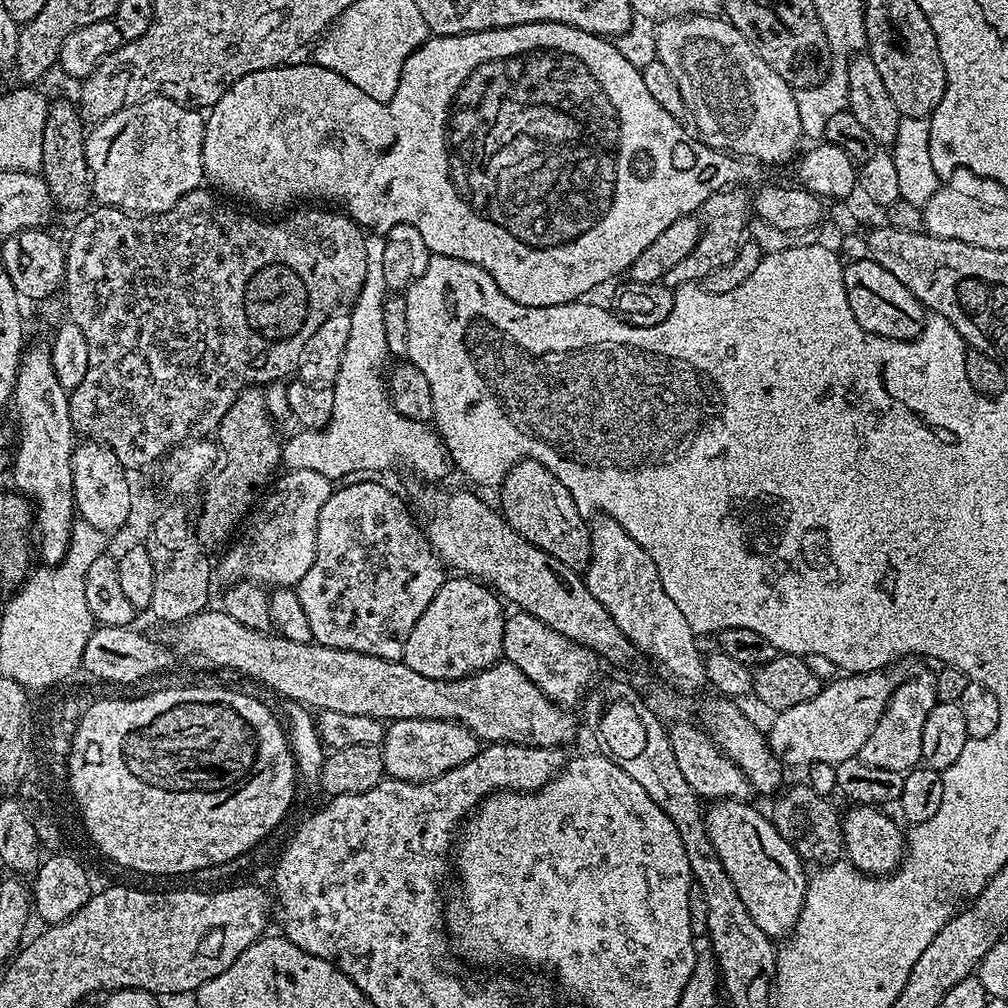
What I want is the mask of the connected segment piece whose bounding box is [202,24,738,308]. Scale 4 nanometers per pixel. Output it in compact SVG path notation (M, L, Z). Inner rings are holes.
M519 24L513 28L491 28L489 32L471 32L461 36L432 36L418 50L414 50L414 54L410 54L410 58L406 58L406 62L402 66L398 90L394 90L394 98L390 98L390 102L385 104L374 102L374 98L370 98L370 94L362 94L362 90L358 90L358 86L354 86L352 82L346 82L346 78L342 78L342 74L338 74L334 70L326 70L315 62L296 63L289 62L280 65L279 68L267 68L246 74L246 78L238 78L238 82L234 82L234 86L230 86L226 90L226 94L222 94L222 98L218 98L218 102L207 113L204 122L202 162L207 183L209 185L220 183L232 196L248 195L249 202L257 204L260 208L280 208L287 202L288 196L301 196L304 202L320 202L323 201L320 200L323 196L332 196L333 202L336 203L333 205L343 209L361 228L375 230L380 234L389 232L395 224L412 224L418 230L418 234L422 234L422 239L425 240L429 253L450 258L462 258L466 262L474 262L478 266L482 266L482 270L486 270L488 275L492 277L492 283L497 284L502 292L505 292L510 298L514 298L514 302L518 302L522 306L545 308L546 306L571 304L587 297L584 295L591 288L596 288L599 284L614 279L619 272L620 275L627 273L634 258L638 258L638 254L642 254L642 250L646 250L646 246L650 246L650 242L654 242L654 238L658 238L658 234L662 234L662 230L666 230L666 226L678 222L678 218L683 216L699 213L702 202L706 202L706 198L710 198L710 194L720 190L720 176L735 176L738 173L732 160L712 160L712 149L709 152L700 152L704 141L693 135L687 127L684 129L677 117L666 114L666 110L662 110L662 106L658 106L658 101L646 90L646 82L642 82L640 69L634 67L630 62L621 60L620 52L611 39L595 36L593 32L583 32L568 24Z

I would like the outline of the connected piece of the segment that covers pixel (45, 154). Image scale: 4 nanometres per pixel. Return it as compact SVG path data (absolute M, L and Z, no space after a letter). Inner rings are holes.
M53 99L48 106L45 134L42 139L42 175L48 183L48 189L53 201L64 208L89 207L88 200L93 199L92 175L86 162L84 137L86 135L85 121L80 118L79 107L68 100Z

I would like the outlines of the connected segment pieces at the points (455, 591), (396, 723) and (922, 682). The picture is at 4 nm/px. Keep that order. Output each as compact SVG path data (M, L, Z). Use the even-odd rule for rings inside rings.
M472 578L445 579L444 585L434 594L434 602L426 611L410 638L406 638L406 654L402 663L426 678L461 680L473 672L480 672L497 663L503 657L502 634L504 633L505 609L500 609L502 600L491 587Z
M393 720L384 729L384 770L393 780L433 780L436 776L446 774L446 770L454 770L454 766L470 762L481 747L481 741L469 728L453 720Z
M930 671L920 672L916 680L908 680L905 684L897 683L892 689L892 697L886 710L878 718L878 726L870 730L870 738L866 738L866 746L862 746L859 757L870 766L882 766L886 770L911 772L921 763L922 725L926 723L926 714L937 703L936 677Z

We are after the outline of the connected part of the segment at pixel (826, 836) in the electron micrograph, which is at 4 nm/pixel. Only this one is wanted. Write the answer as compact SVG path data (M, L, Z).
M800 782L793 788L785 787L775 797L770 811L772 825L790 842L790 846L800 855L801 860L809 865L823 866L832 864L845 855L842 816L836 813L832 800L819 796L806 782Z

